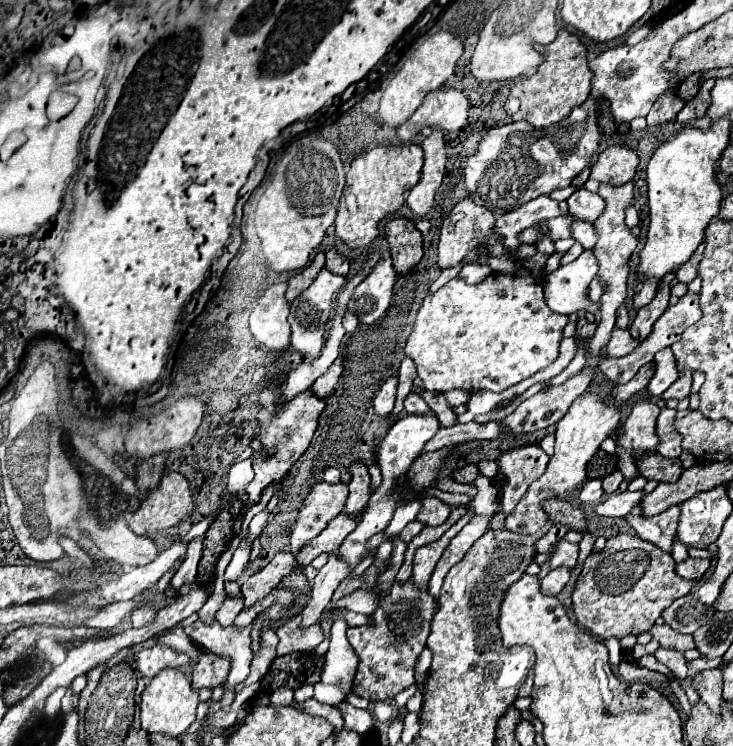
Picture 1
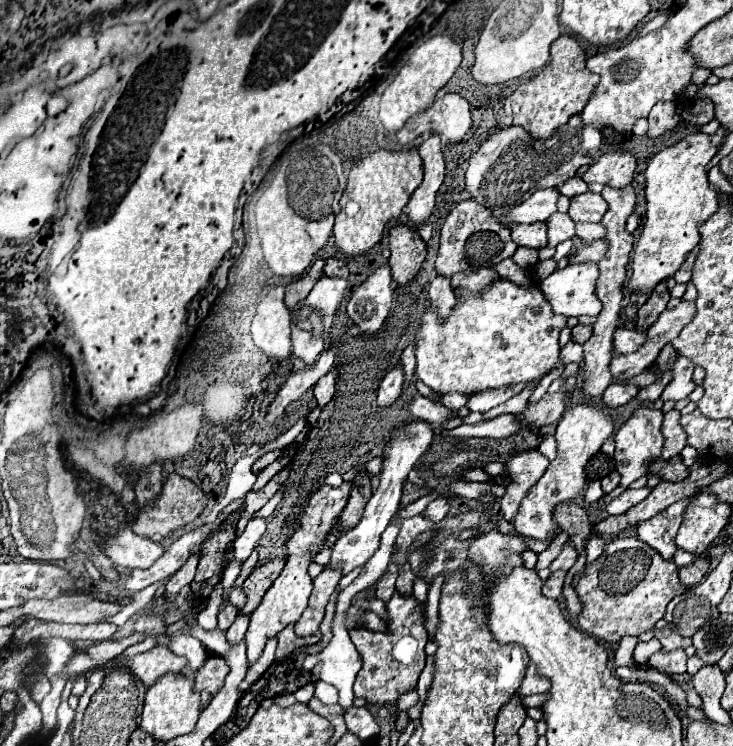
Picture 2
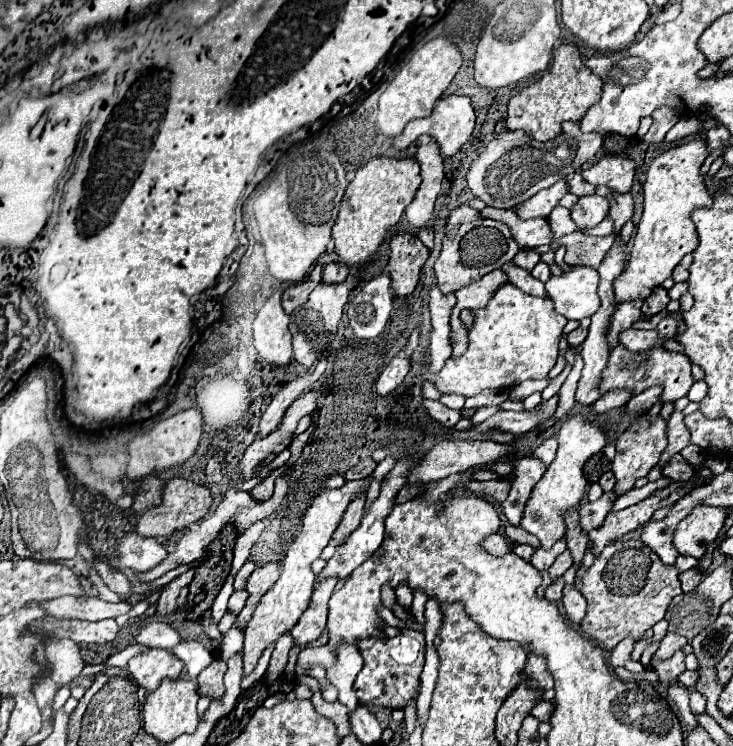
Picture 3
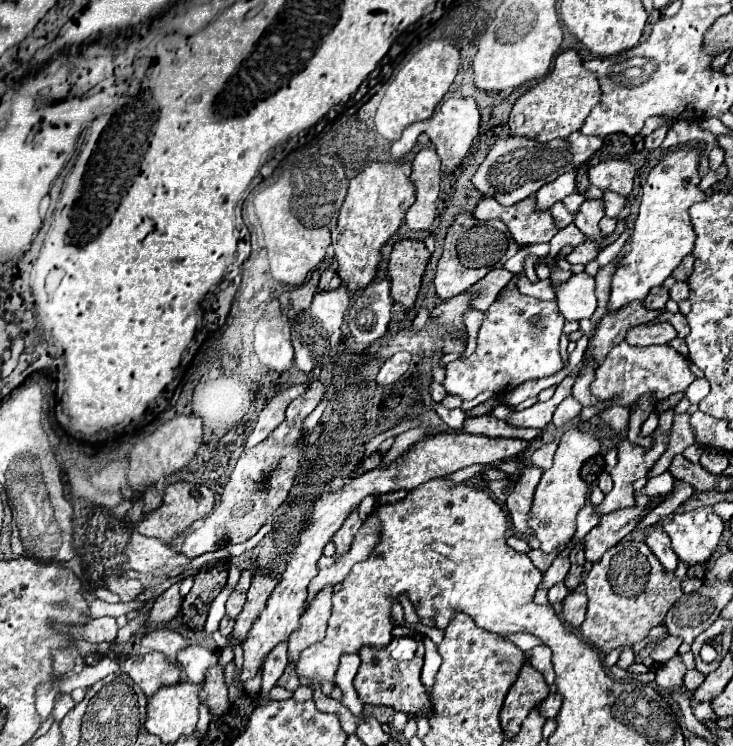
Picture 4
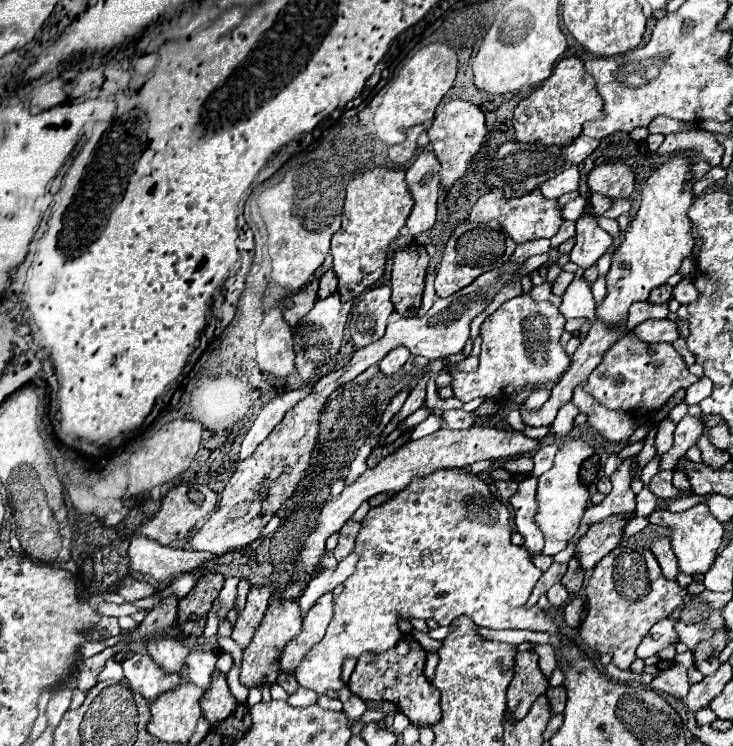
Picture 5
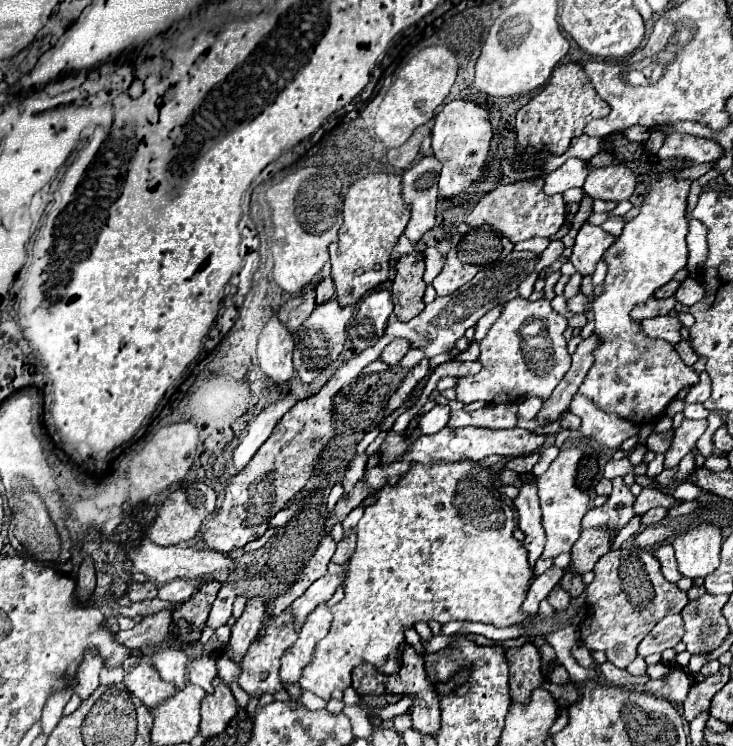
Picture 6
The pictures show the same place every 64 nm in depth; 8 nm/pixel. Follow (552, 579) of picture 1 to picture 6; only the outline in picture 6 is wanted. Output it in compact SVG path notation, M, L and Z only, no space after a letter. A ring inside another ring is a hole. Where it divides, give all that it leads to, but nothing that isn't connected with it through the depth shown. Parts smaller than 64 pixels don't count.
M556 586L556 588L550 592L550 596L548 596L548 602L552 604L554 610L566 610L568 604L570 604L570 600L572 600L570 594L564 592L560 586Z

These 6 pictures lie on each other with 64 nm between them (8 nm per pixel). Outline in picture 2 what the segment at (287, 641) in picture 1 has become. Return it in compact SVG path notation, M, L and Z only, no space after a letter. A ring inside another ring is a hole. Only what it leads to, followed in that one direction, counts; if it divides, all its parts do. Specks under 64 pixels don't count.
M292 626L284 628L278 636L278 648L276 648L276 660L286 660L290 656L290 652L294 648L300 648L304 644L316 644L320 640L320 632L316 632L314 636L308 636L308 638L298 638L292 630Z

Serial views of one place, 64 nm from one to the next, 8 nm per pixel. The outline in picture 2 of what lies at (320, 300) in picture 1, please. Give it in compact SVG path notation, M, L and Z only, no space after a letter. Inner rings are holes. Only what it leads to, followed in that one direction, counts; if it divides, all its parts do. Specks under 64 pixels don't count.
M322 276L316 282L316 286L312 288L312 292L290 310L290 314L292 314L292 354L296 358L300 358L304 364L308 364L308 366L314 364L318 360L318 356L326 350L326 344L332 338L332 324L336 320L342 300L346 298L346 292L348 292L346 280Z

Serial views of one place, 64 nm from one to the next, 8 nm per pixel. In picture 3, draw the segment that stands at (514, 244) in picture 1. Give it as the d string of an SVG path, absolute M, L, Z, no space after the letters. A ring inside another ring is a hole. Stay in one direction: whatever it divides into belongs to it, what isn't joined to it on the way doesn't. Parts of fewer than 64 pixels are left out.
M558 180L554 186L550 186L546 190L540 190L532 198L528 198L528 202L518 206L520 218L536 218L536 216L546 218L566 192L568 192L568 182L566 180Z

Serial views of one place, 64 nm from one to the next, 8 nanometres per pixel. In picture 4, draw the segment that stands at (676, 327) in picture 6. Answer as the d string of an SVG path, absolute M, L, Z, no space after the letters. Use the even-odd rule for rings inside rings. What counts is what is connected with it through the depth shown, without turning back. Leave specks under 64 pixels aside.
M670 322L656 324L640 324L626 334L626 342L634 346L650 346L650 344L668 344L676 338L676 330Z

